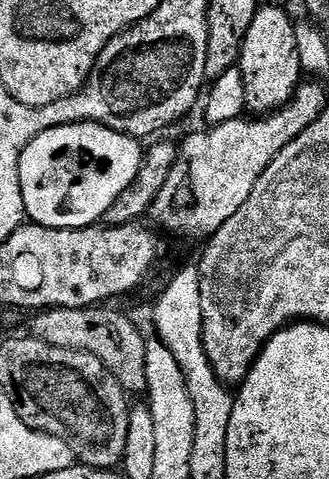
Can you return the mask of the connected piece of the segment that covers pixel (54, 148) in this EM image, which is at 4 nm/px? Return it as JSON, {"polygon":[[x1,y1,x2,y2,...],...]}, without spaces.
{"polygon":[[71,122,68,126,55,126,46,132,42,132,30,145,22,152,20,157,20,191,22,192,22,200,24,201,25,215,35,225,45,226,46,228,54,228,55,230,82,230,85,226,97,225,103,219,111,205,118,200,118,196,126,188,130,187,131,182,138,176,140,165,144,160,145,151,140,148,141,143,137,139,131,138,128,134,119,134,110,128,100,126,97,122]]}

